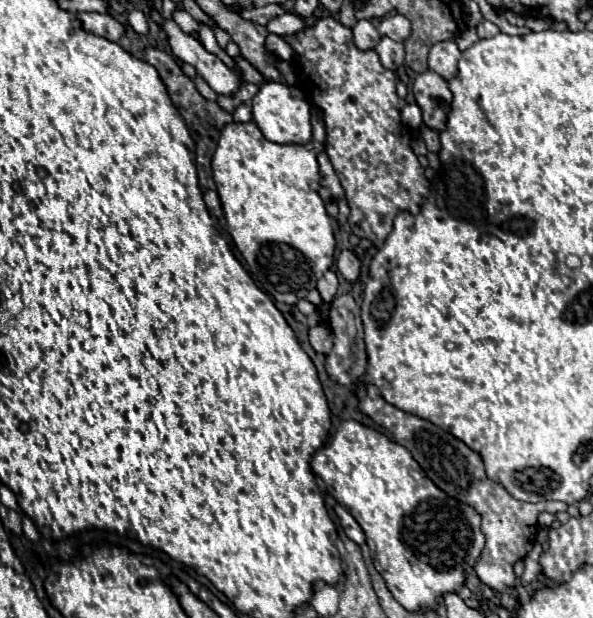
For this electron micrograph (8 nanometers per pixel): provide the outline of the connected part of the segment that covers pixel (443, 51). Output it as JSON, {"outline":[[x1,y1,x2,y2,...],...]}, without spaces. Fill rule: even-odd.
{"outline":[[446,40,446,42,438,42,430,48,430,54,428,54,428,68,436,74,440,74,444,80,450,80,458,74,458,56,460,56,460,50,456,46,456,42,452,40]]}

